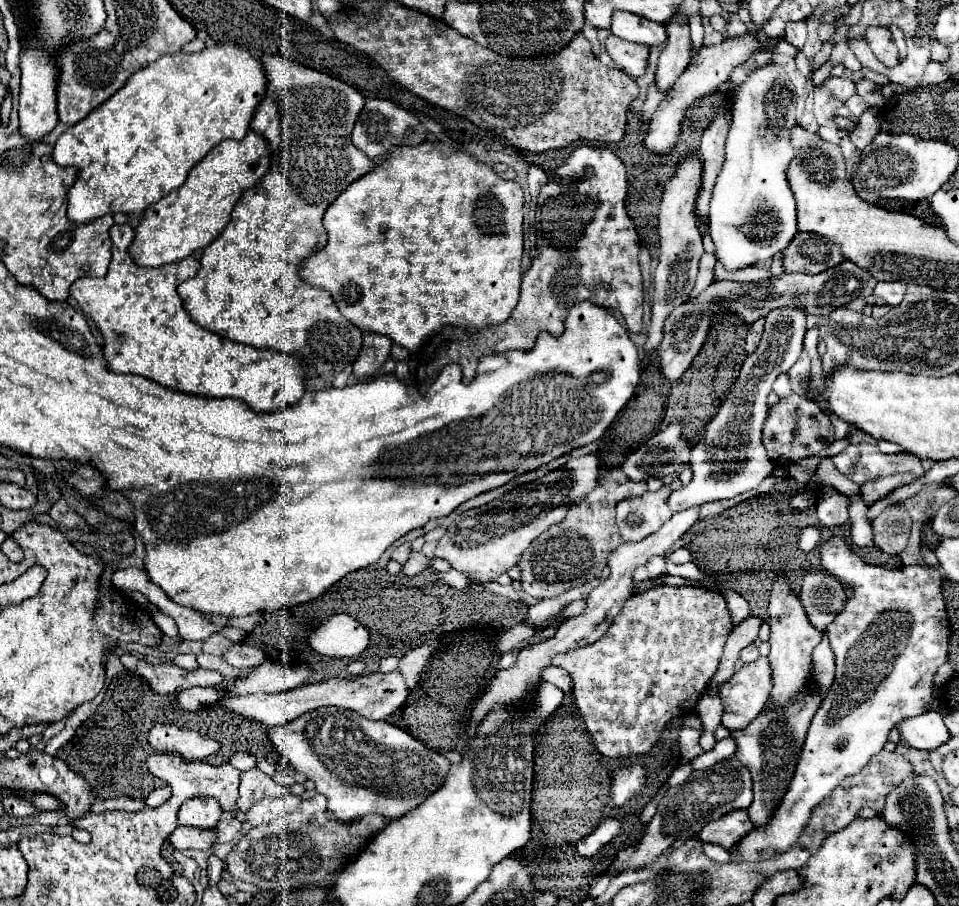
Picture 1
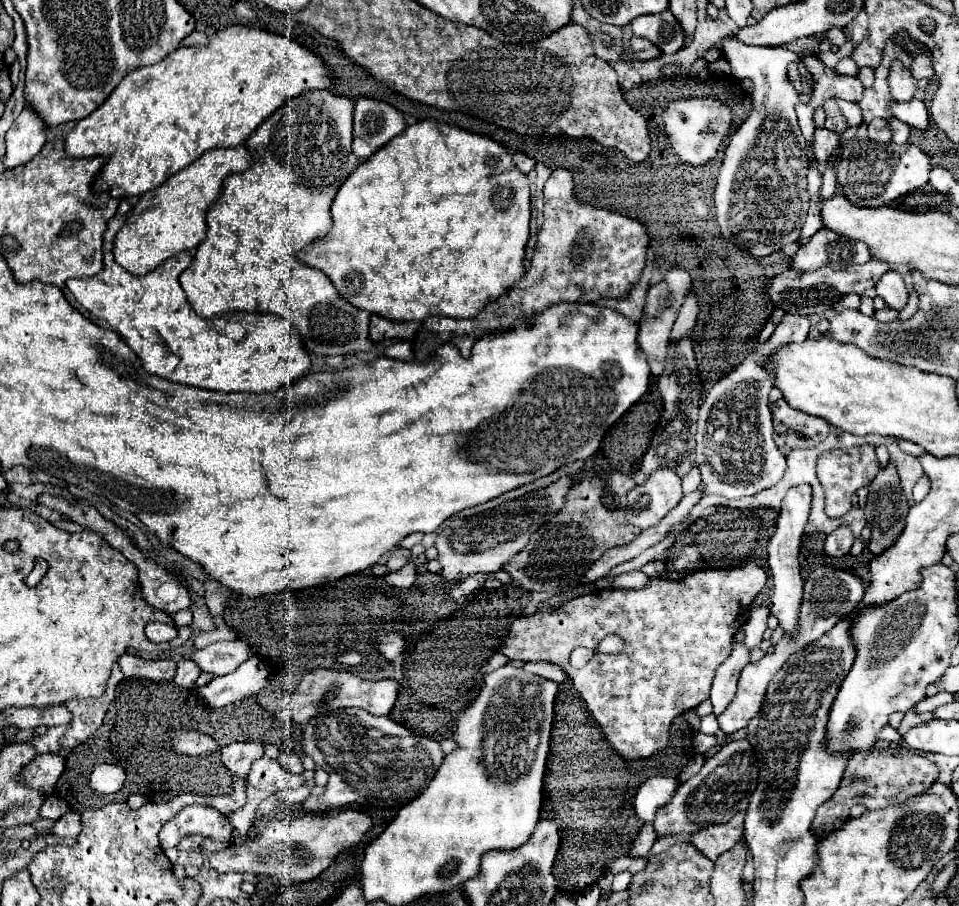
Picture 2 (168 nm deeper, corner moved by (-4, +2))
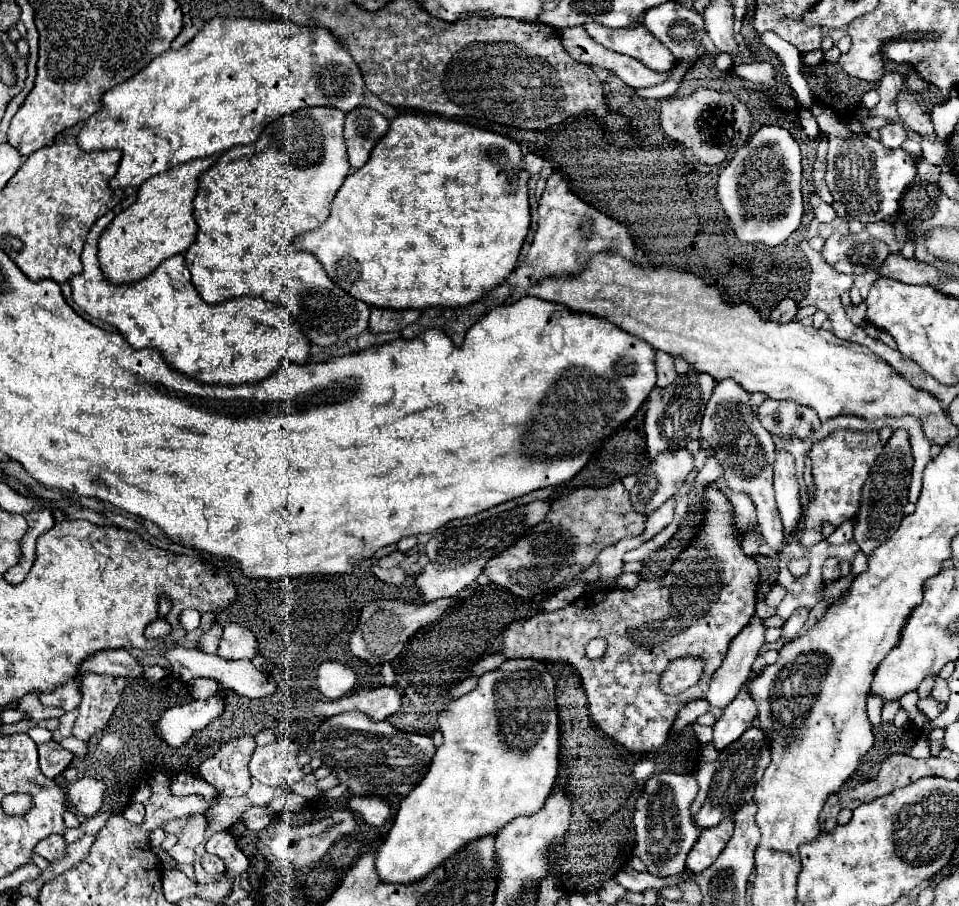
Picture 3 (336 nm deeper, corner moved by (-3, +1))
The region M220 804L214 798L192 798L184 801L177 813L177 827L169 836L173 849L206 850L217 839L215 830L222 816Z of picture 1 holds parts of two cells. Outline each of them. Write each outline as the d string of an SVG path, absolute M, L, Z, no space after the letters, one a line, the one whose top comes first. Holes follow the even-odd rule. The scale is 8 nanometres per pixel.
M214 798L188 799L177 813L177 826L215 830L222 814L223 810Z
M177 826L169 836L169 842L173 845L173 849L183 853L190 849L206 850L213 845L217 839L216 835L216 830L197 830Z

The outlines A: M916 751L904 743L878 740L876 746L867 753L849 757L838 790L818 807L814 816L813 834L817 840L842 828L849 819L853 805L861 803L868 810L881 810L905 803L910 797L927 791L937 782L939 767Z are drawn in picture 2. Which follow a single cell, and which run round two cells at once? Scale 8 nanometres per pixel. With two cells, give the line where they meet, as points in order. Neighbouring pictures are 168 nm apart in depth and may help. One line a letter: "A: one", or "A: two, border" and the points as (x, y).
A: one

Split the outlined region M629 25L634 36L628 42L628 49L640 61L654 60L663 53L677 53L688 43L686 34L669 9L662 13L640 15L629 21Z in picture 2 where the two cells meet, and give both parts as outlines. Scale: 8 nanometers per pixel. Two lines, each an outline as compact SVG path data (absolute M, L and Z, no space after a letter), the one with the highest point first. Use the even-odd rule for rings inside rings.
M669 9L662 13L640 15L629 21L632 35L647 39L663 53L677 53L688 43L686 34Z
M633 36L628 42L628 49L638 57L640 61L649 61L649 59L656 59L663 54L663 51L656 48L652 42L647 39Z

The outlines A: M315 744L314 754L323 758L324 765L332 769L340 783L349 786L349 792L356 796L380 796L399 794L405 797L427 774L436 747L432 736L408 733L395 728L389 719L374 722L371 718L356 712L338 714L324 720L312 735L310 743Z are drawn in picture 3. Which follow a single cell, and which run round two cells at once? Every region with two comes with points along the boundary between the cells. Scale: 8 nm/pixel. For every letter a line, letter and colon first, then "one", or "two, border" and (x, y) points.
A: one

